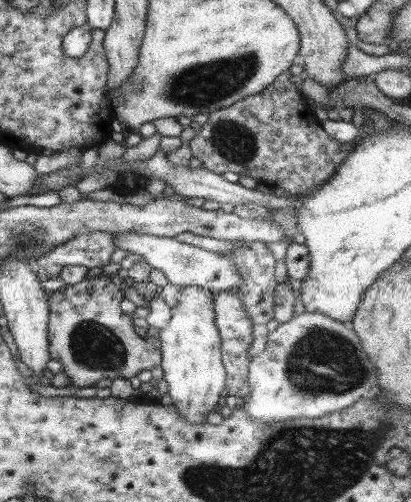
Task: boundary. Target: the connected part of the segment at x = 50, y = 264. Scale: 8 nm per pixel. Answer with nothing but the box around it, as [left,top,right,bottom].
[35,233,116,282]

